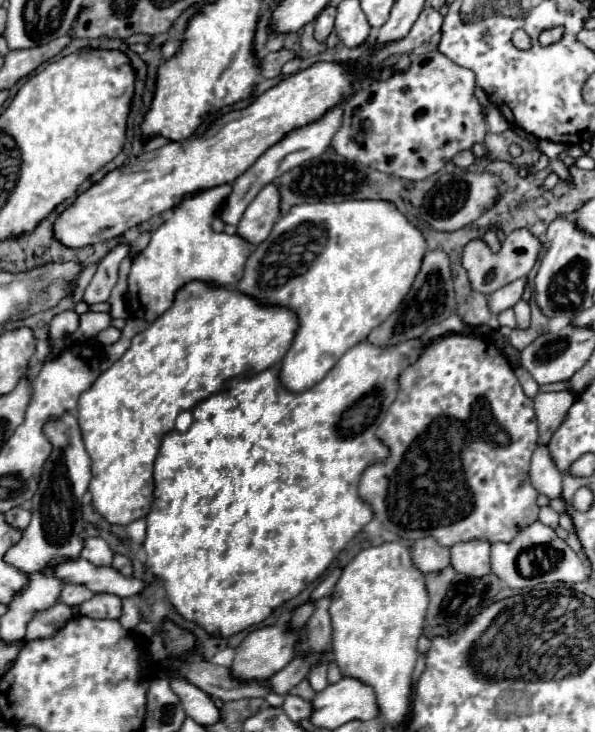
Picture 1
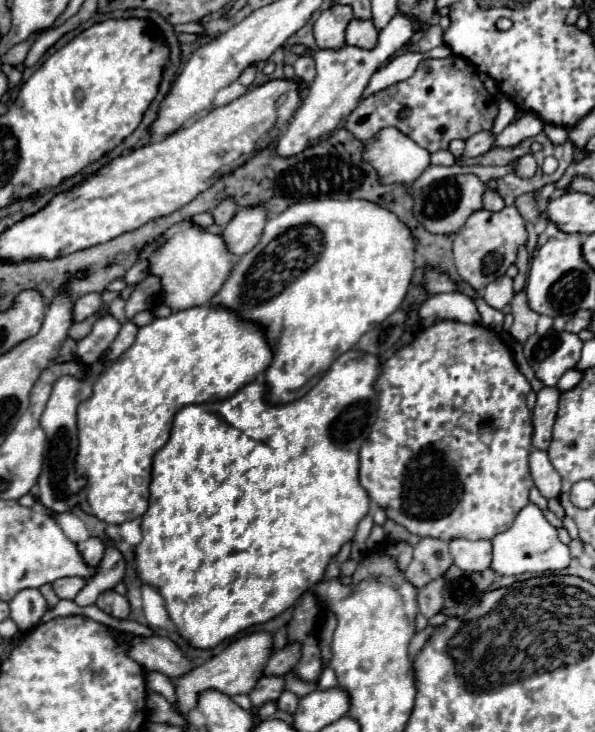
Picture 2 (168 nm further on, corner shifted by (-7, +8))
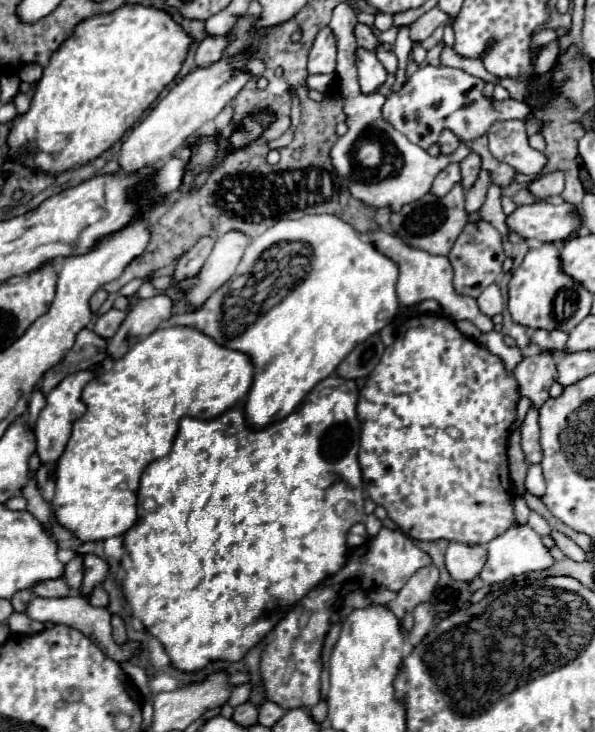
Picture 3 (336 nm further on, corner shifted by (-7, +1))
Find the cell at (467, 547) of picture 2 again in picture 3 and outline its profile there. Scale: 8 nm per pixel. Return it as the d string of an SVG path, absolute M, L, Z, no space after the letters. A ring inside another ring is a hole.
M450 542L446 550L446 570L454 580L470 582L480 574L480 568L486 560L486 548L484 546L468 546L460 542Z

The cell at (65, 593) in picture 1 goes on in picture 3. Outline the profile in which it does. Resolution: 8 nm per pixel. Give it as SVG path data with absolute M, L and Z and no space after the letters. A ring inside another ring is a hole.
M52 578L52 580L44 580L36 586L30 588L32 594L36 596L46 596L46 598L56 598L56 596L68 596L68 588L64 588L64 580L62 578Z

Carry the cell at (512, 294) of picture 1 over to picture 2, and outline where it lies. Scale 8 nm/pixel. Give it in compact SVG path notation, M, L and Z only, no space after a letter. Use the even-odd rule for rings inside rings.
M508 275L498 277L496 281L492 281L492 285L488 285L484 289L484 301L494 309L502 309L512 299L514 299L514 287L512 287L512 279Z

